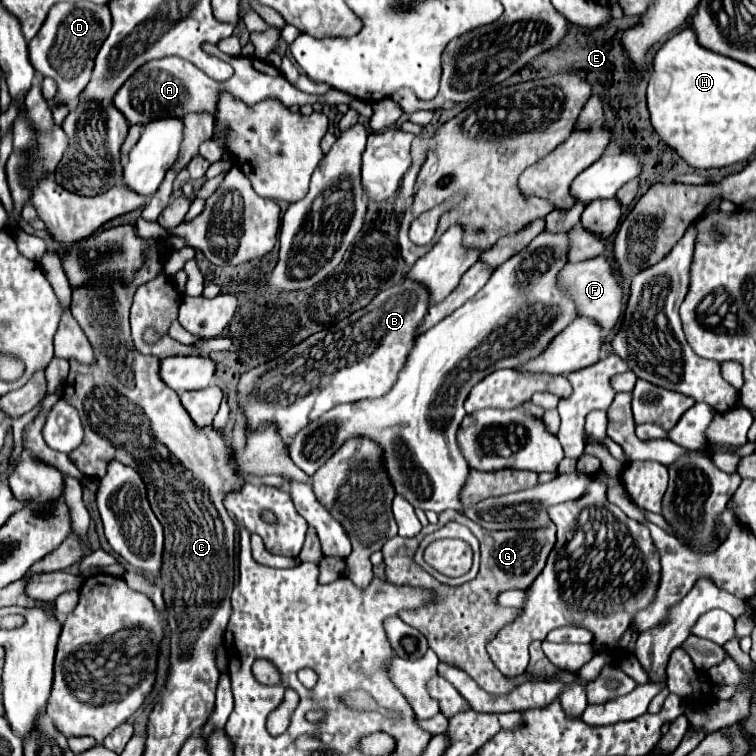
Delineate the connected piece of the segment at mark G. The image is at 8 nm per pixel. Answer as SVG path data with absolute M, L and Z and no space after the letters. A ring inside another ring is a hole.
M443 511L439 515L439 523L425 527L417 537L411 537L411 539L393 537L383 545L385 579L393 585L409 585L413 589L423 589L423 587L431 589L435 593L433 603L413 609L413 611L401 611L399 617L407 625L419 629L427 637L429 647L437 651L439 659L443 659L451 665L463 667L463 671L467 671L479 683L479 687L483 687L489 693L501 695L501 693L515 689L515 685L511 685L497 671L495 663L489 659L485 645L497 635L497 631L503 625L507 625L507 621L515 619L517 611L499 607L495 603L495 599L505 589L527 589L531 585L531 581L543 571L547 555L551 553L553 545L555 545L555 525L553 523L549 523L547 527L529 529L529 531L515 531L515 529L489 531L489 529L479 527L475 521L467 519L459 511ZM447 521L457 521L461 525L469 527L471 533L481 543L481 569L473 581L469 581L461 587L447 587L447 585L439 583L437 579L433 579L429 573L425 573L419 565L413 563L413 553L417 549L417 543L423 539L423 535L443 527ZM401 547L407 549L405 555L399 555Z

